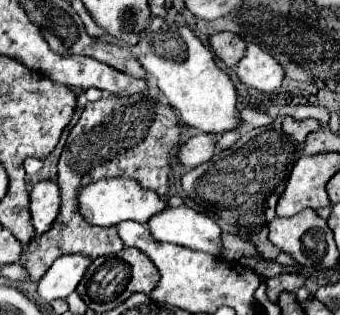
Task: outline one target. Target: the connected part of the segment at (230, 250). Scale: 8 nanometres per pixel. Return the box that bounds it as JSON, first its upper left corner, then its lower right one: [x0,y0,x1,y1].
[224,233,258,261]

